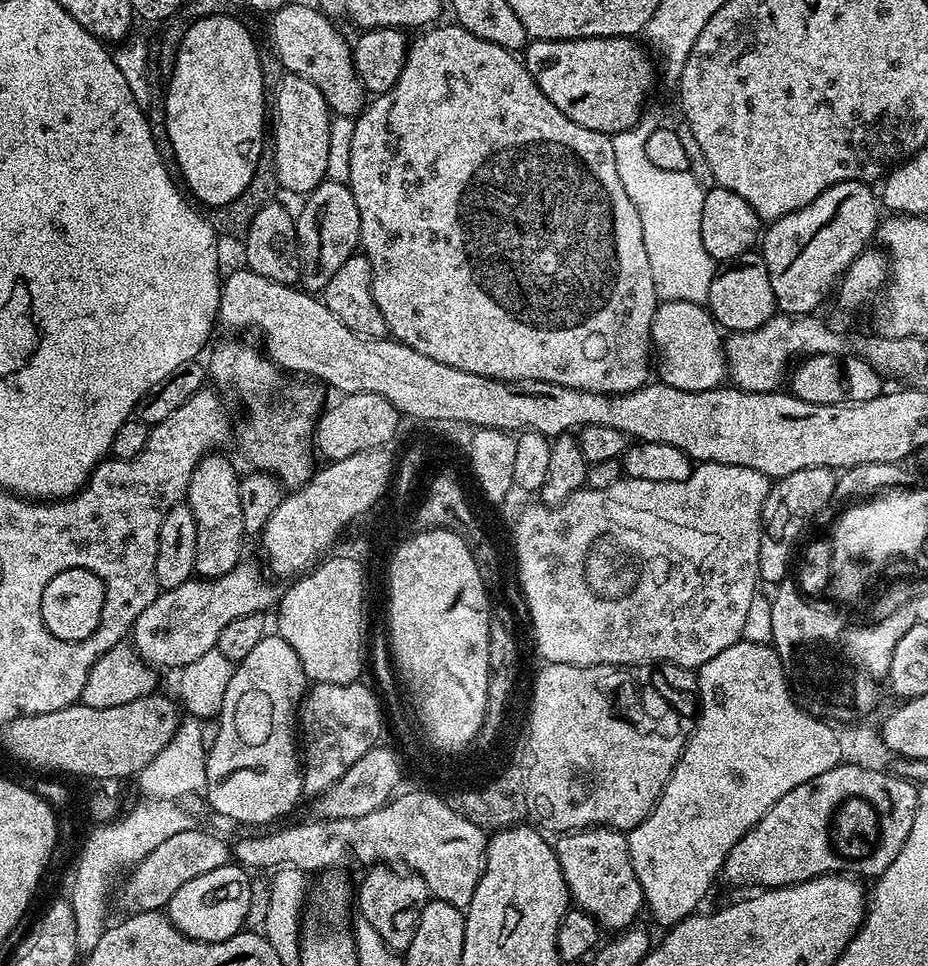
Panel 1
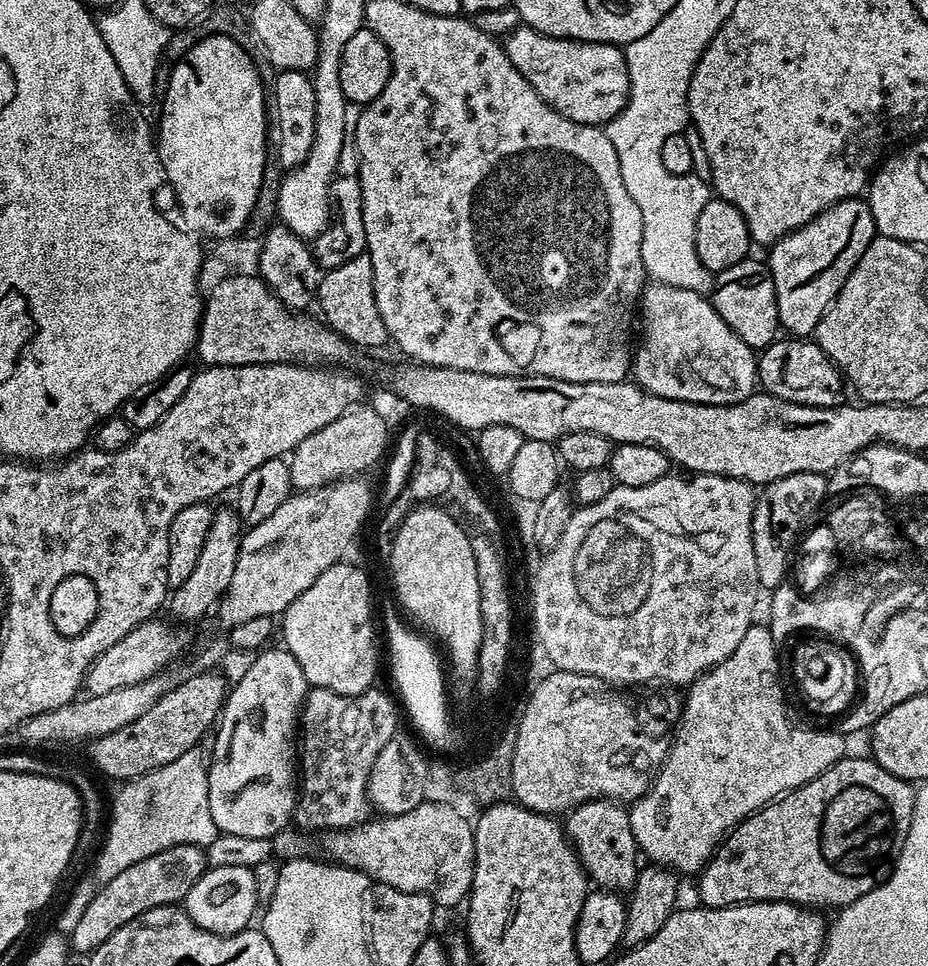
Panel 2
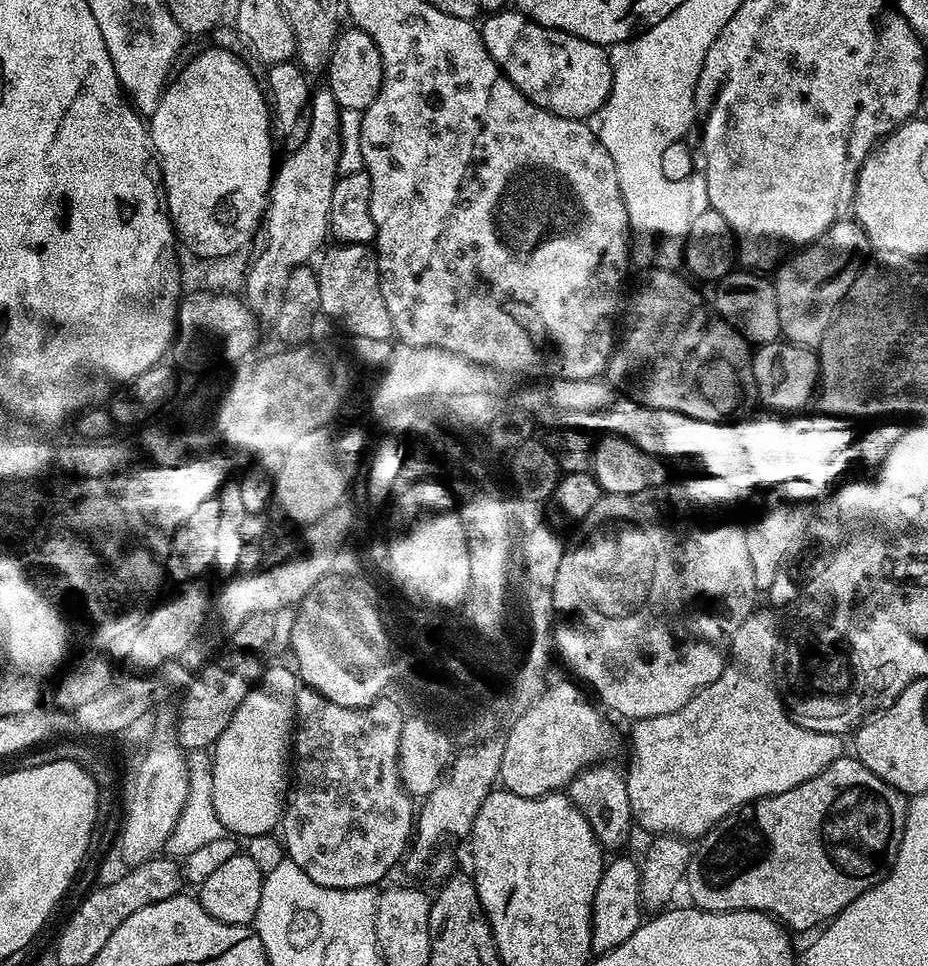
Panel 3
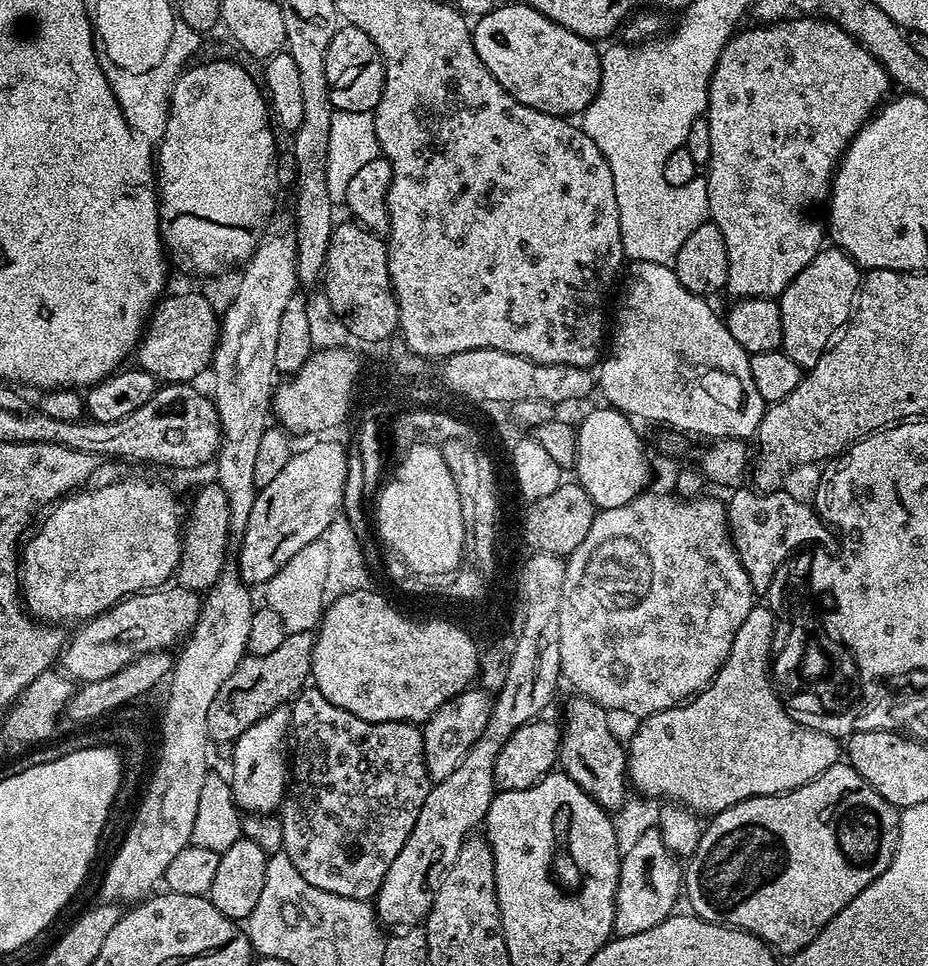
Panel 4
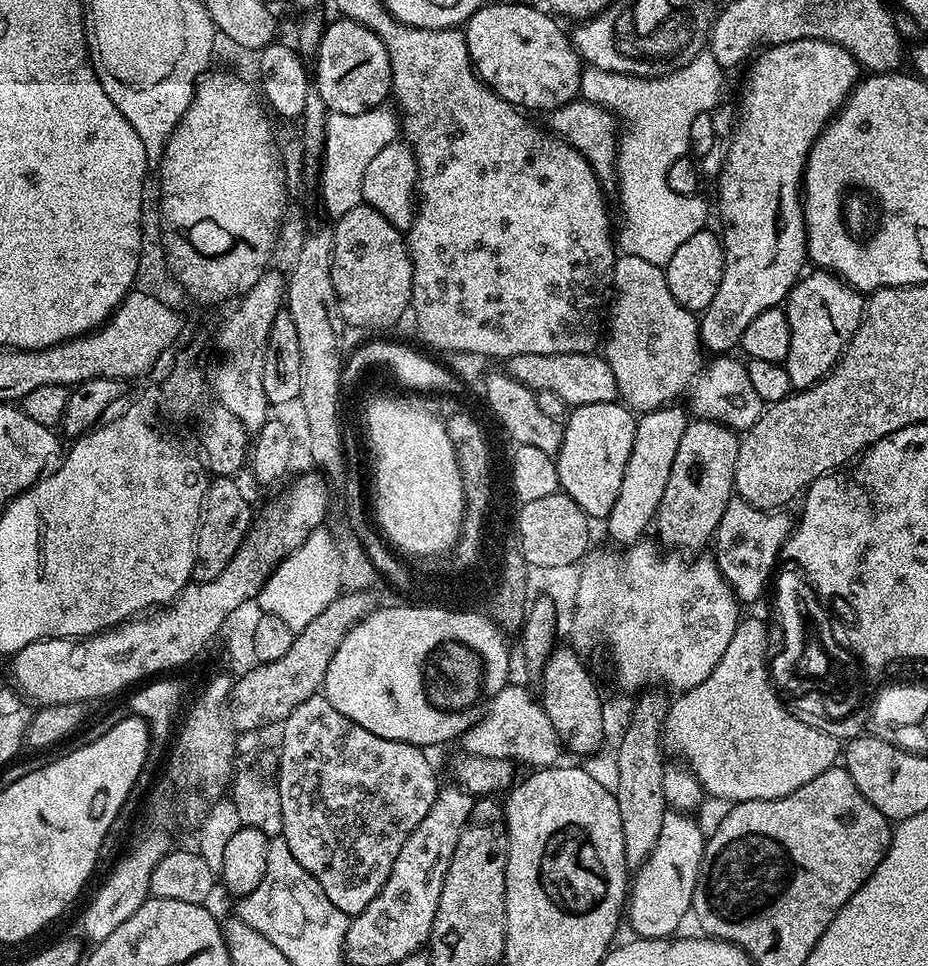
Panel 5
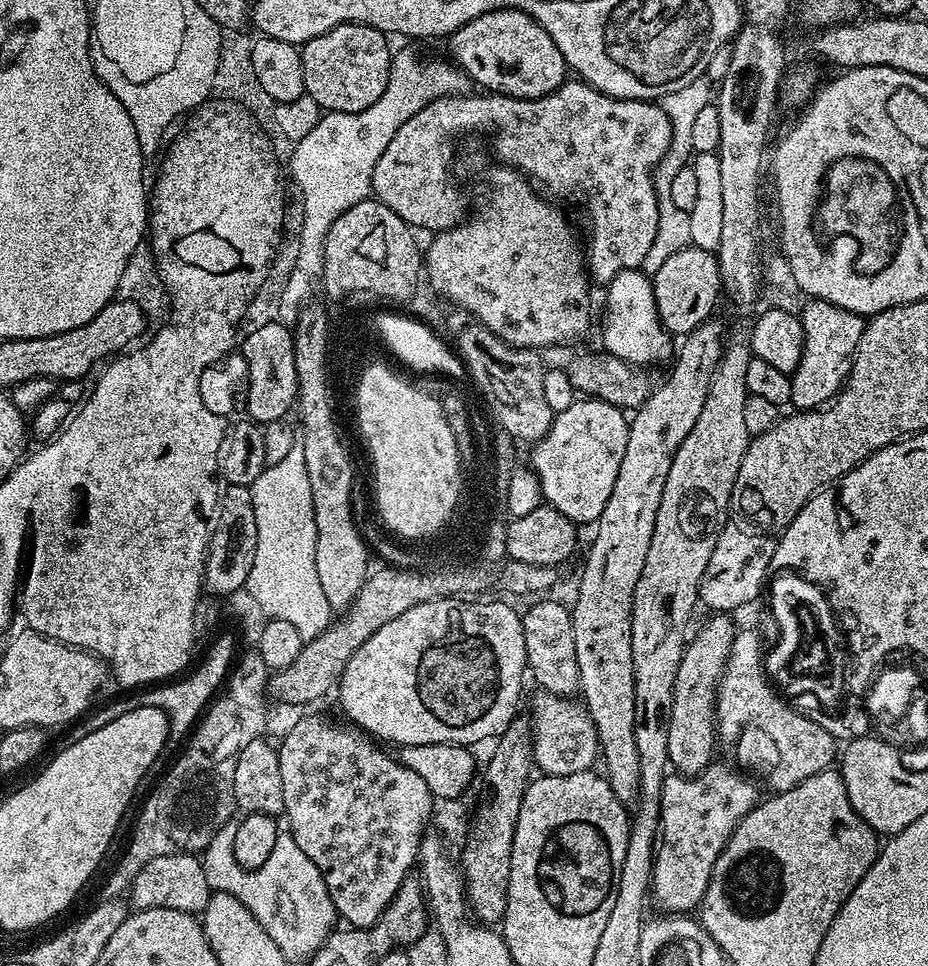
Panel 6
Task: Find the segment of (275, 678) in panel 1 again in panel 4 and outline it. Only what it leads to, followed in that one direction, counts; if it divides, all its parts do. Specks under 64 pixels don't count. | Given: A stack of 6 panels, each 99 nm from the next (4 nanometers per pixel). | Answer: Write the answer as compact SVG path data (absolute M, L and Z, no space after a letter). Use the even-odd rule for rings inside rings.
M281 706L266 714L231 745L232 784L230 795L244 814L272 814L284 802L290 775L291 707Z

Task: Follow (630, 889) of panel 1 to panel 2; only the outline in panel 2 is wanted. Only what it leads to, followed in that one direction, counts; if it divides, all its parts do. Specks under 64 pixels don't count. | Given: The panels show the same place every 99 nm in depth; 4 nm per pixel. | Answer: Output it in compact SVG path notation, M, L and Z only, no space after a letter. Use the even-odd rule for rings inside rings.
M587 800L563 817L562 827L576 850L576 857L597 889L617 894L627 893L634 886L638 849L634 830L630 830L629 809L614 800Z

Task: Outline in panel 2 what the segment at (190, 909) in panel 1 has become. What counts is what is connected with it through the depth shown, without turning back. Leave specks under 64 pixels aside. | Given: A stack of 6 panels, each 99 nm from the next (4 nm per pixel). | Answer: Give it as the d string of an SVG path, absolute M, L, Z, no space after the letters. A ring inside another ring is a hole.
M242 866L208 868L202 878L190 886L190 894L186 894L182 907L184 913L202 930L210 930L219 936L243 932L253 923L252 915L258 912L252 869Z

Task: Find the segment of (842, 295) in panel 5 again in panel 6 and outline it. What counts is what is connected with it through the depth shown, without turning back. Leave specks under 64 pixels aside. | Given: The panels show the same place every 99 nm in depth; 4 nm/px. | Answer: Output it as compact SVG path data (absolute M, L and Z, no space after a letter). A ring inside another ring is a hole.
M809 299L804 312L799 313L804 335L804 349L798 366L792 373L792 403L796 410L820 410L836 399L852 369L852 359L864 333L865 317L825 300Z

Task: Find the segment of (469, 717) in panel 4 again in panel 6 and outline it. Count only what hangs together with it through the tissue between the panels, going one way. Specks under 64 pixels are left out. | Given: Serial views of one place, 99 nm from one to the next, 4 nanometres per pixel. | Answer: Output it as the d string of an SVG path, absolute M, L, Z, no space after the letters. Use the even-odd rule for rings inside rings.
M540 694L530 711L532 759L546 776L565 776L589 771L600 756L600 739L587 708L579 699Z

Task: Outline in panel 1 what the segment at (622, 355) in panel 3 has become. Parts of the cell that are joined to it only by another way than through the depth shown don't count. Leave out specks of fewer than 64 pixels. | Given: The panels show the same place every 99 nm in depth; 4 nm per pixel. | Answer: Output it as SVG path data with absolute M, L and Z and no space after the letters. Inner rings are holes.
M677 300L657 303L652 323L652 347L658 372L660 368L659 383L669 384L678 390L690 390L691 392L721 387L728 376L728 357L725 337L723 335L720 337L720 335L722 335L722 329L705 305L694 302L678 302Z

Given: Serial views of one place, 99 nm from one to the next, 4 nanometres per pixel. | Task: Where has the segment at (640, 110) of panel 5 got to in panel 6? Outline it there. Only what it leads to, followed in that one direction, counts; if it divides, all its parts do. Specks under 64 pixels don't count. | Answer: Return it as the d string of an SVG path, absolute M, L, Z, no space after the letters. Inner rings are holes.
M701 78L690 82L690 86L682 86L682 90L665 96L662 101L665 114L672 120L672 145L654 173L656 195L660 197L660 213L658 214L658 234L654 234L654 242L651 243L650 251L646 254L642 265L643 271L649 274L656 273L658 266L663 266L669 258L678 254L678 250L689 247L692 242L690 218L686 212L678 210L678 206L674 206L674 202L668 197L668 184L678 169L685 167L686 161L693 155L690 146L690 133L694 130L694 117L701 112L702 106L706 106L714 96L713 89L711 92L708 87L710 87L709 81Z

